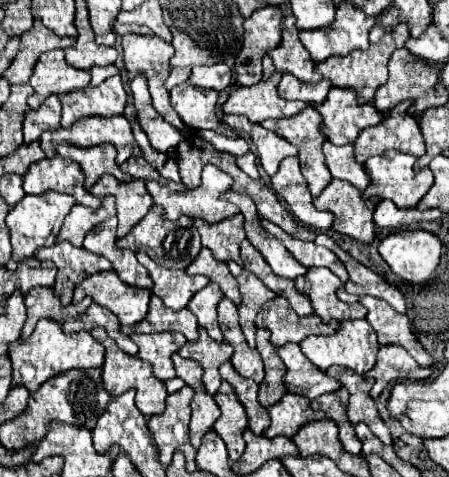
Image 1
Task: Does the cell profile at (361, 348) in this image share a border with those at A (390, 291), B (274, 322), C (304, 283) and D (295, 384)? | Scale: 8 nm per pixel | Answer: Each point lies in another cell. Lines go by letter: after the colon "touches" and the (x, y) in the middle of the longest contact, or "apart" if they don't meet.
A: apart
B: touches (321, 334)
C: touches (352, 319)
D: touches (309, 360)

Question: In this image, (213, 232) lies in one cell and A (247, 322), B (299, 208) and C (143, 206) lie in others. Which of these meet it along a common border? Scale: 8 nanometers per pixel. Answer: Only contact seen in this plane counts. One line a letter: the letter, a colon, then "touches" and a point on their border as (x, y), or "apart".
A: touches (235, 262)
B: apart
C: apart

